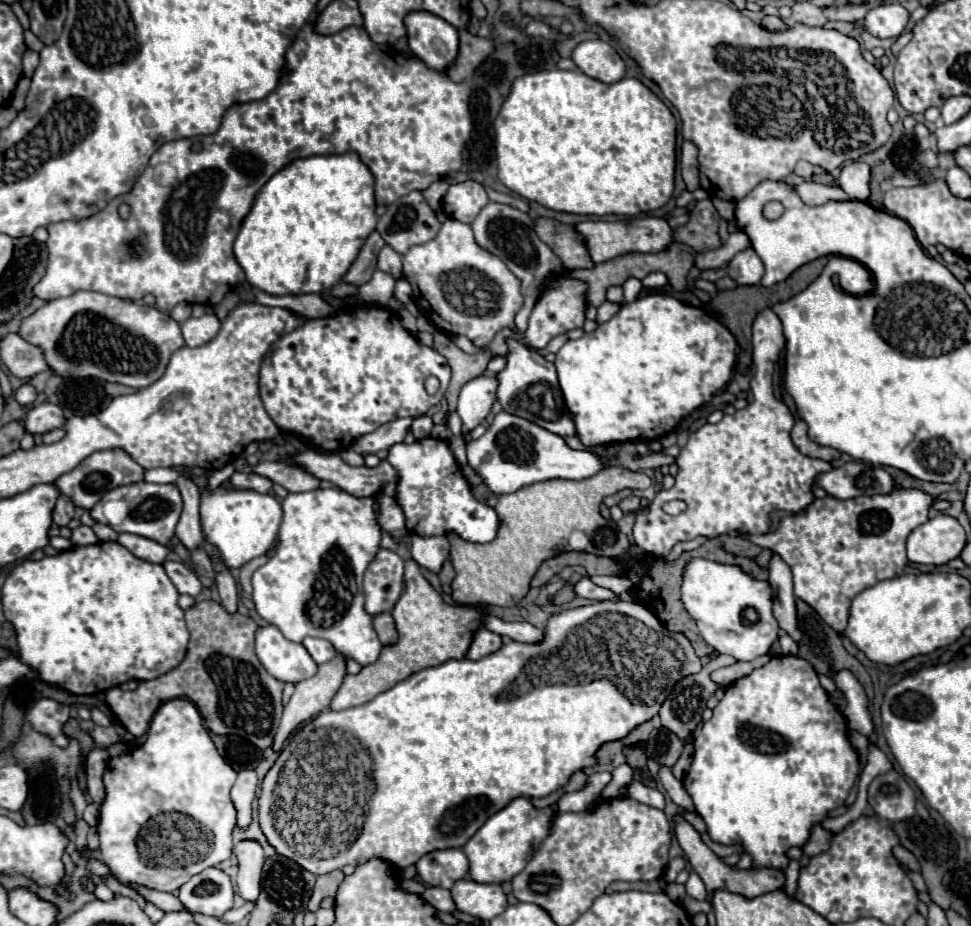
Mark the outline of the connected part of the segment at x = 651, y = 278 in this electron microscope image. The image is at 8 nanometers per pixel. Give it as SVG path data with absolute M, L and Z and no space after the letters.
M650 273L642 279L642 285L648 287L648 289L658 289L658 287L664 287L668 285L668 279L664 273Z

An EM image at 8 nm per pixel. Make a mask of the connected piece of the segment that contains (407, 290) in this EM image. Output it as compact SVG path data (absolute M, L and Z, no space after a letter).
M400 279L400 281L396 283L394 299L396 299L396 301L400 301L402 305L406 305L406 303L410 303L410 301L412 301L412 287L410 287L410 283L408 283L406 279Z

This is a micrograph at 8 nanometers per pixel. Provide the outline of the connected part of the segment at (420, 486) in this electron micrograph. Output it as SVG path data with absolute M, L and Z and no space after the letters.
M422 439L412 445L398 443L390 447L388 461L398 471L396 499L406 515L406 527L418 535L444 535L448 531L458 533L466 541L488 543L496 537L498 517L486 503L472 497L466 479L460 473L458 463L446 441Z

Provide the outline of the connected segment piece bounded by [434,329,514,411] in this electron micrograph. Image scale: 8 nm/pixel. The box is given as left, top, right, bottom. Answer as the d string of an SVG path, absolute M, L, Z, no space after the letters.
M502 329L488 347L480 349L474 355L468 355L462 349L458 349L454 345L454 341L446 333L442 333L442 331L434 333L434 349L440 355L444 355L448 359L448 365L452 367L452 381L450 381L450 387L446 391L446 399L448 399L450 411L456 409L456 401L458 401L458 393L460 393L462 385L466 385L470 379L476 379L476 377L484 375L488 363L492 361L492 357L506 353L504 339L508 335L512 337L514 333L510 329Z

